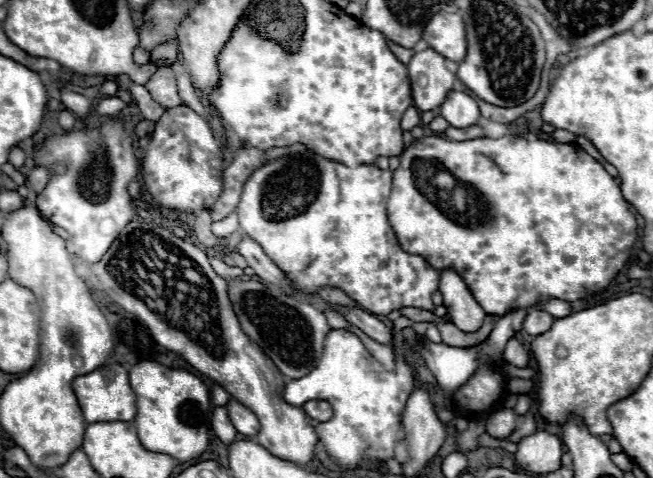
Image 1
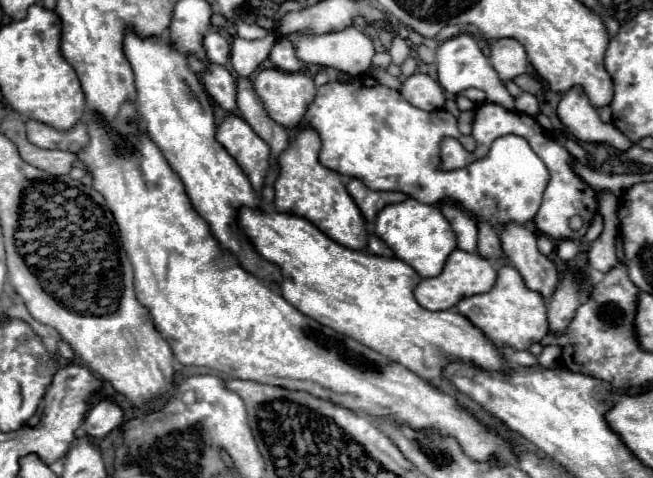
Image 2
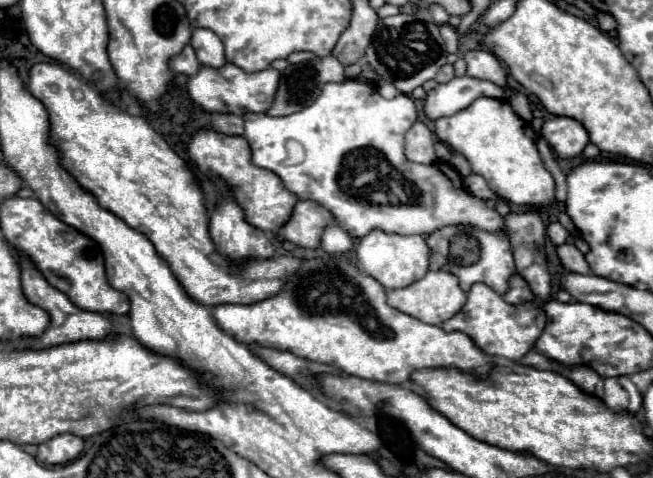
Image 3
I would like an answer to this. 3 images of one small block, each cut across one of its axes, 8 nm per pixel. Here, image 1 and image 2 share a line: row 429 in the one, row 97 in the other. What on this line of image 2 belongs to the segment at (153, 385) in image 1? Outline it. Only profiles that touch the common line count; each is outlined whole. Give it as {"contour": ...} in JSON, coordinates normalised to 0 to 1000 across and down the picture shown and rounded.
{"contour":[[[196,59],[190,75],[190,113],[205,151],[211,238],[217,243],[236,301],[282,381],[285,406],[294,418],[300,444],[319,464],[322,485],[340,510],[340,519],[361,531],[380,569],[407,590],[429,590],[429,565],[420,552],[404,548],[380,506],[368,506],[368,490],[358,464],[361,439],[368,431],[395,435],[398,418],[361,335],[328,289],[331,259],[325,209],[300,151],[291,146],[288,121],[266,96],[260,79],[217,79],[202,59]]]}

